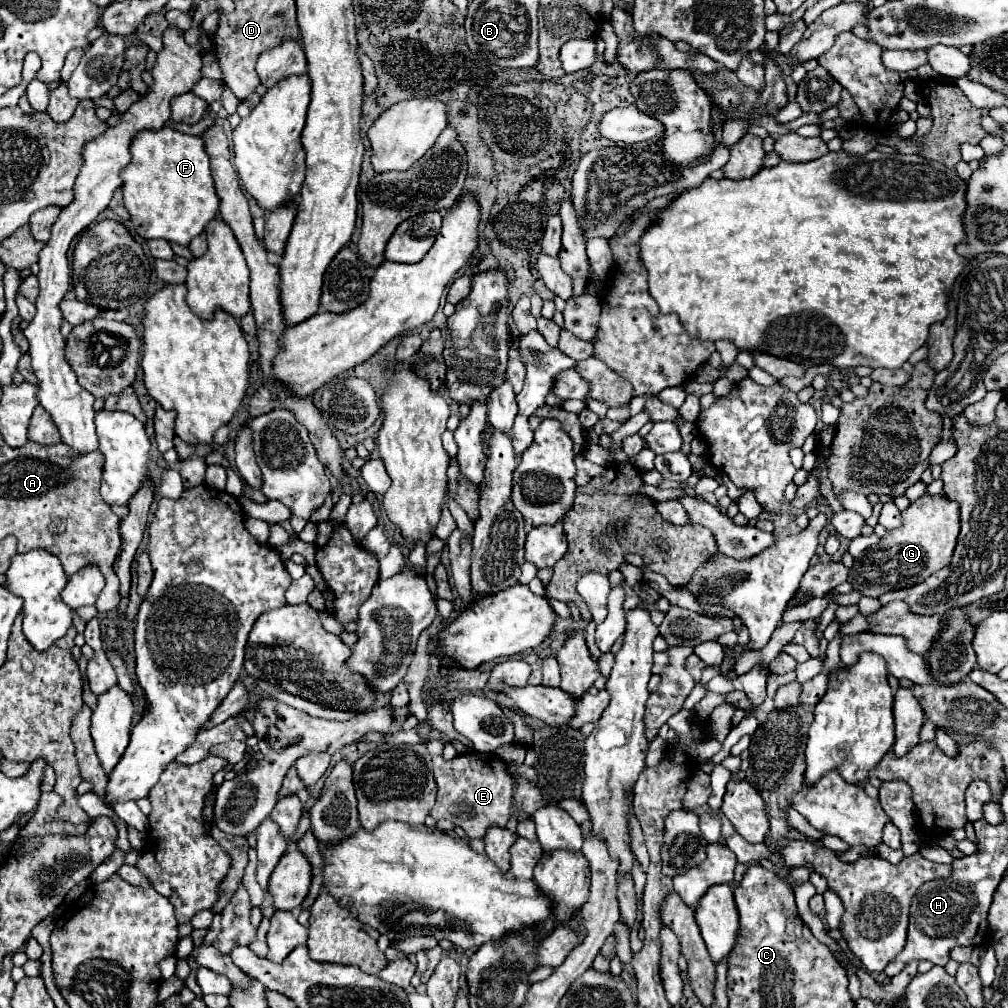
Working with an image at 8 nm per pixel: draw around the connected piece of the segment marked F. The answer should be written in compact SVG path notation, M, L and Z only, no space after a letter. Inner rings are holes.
M161 128L155 132L141 132L133 138L131 164L121 172L123 200L131 214L135 230L141 238L163 238L181 246L189 246L191 240L203 232L203 228L219 214L219 196L209 170L209 156L199 136L189 136L173 128Z

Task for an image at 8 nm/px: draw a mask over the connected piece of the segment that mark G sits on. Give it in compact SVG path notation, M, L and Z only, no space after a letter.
M923 494L905 512L901 512L901 528L889 530L885 538L881 538L879 548L867 548L855 560L855 566L849 570L849 582L853 584L853 590L859 590L863 596L877 598L885 592L919 584L933 572L949 566L953 550L957 546L957 534L961 530L959 514L961 512L957 502L945 498L943 494Z

